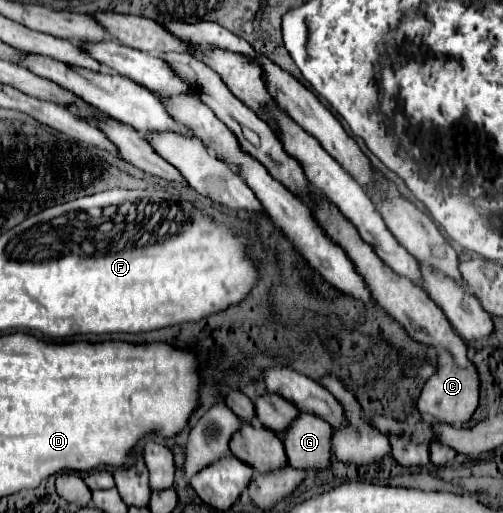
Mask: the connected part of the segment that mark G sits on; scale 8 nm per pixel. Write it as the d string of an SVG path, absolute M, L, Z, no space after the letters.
M300 412L292 424L280 432L288 464L296 468L326 468L330 462L332 426L322 418Z

